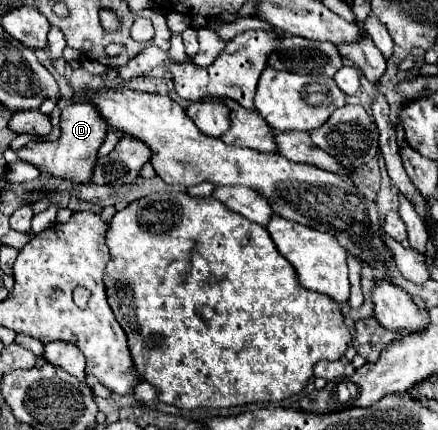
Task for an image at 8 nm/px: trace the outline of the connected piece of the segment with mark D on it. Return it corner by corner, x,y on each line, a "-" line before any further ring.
77,103
77,105
67,105
61,111
61,135
55,141
43,143
43,145
25,145
17,151
21,161
27,161
43,175
53,175
53,177
63,177
73,183
87,183
93,165
97,161
97,149
105,141
105,117
91,105
91,103

